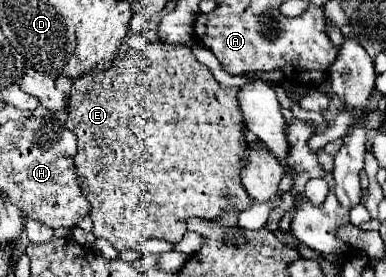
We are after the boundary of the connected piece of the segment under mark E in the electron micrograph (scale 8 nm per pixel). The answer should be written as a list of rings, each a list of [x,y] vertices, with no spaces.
[[[152,43],[146,51],[134,51],[134,49],[126,49],[126,55],[116,61],[114,65],[110,65],[104,71],[96,71],[96,73],[88,73],[78,77],[72,83],[72,91],[70,91],[70,101],[68,101],[68,119],[66,119],[66,127],[78,137],[78,153],[74,159],[74,167],[76,167],[76,181],[80,183],[82,193],[86,195],[88,203],[90,203],[90,217],[94,221],[94,229],[92,233],[100,239],[110,241],[118,251],[124,249],[134,249],[136,243],[148,241],[148,239],[164,239],[170,243],[178,243],[182,239],[182,235],[186,233],[186,219],[190,217],[200,217],[200,219],[216,219],[222,213],[222,207],[226,203],[226,195],[232,199],[232,203],[244,211],[246,207],[252,205],[248,193],[244,191],[244,187],[240,185],[240,165],[242,165],[242,155],[246,149],[246,141],[242,135],[242,115],[240,115],[240,107],[236,97],[238,89],[230,89],[220,85],[214,75],[210,73],[210,69],[206,65],[202,65],[190,47],[186,45],[178,45],[178,43]]]

